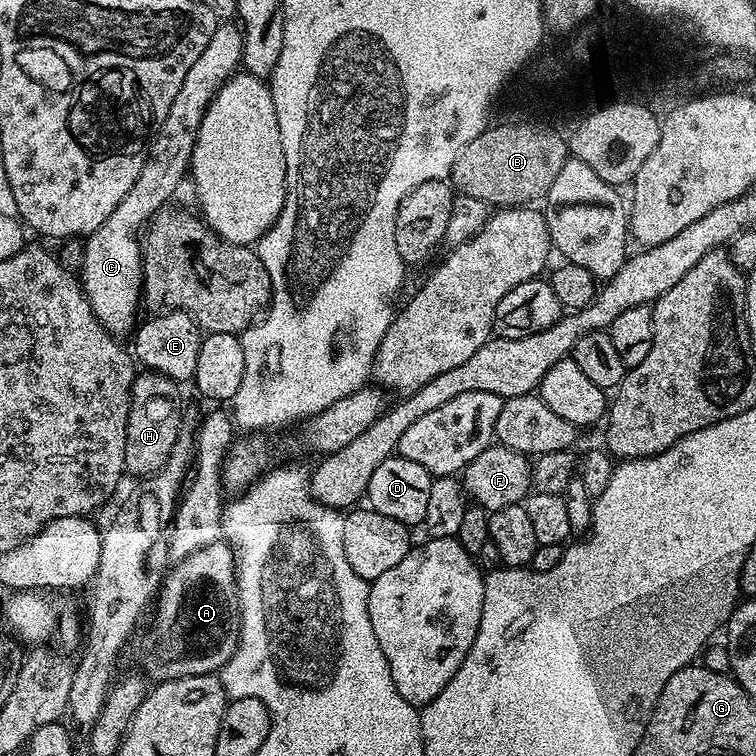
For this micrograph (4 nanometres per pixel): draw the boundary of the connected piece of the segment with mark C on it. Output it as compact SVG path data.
M221 23L214 30L206 50L202 50L198 62L186 73L186 82L182 82L182 90L174 97L170 114L166 114L152 137L148 156L142 162L138 178L134 178L134 186L130 186L126 198L118 202L114 214L83 241L84 261L80 264L78 279L101 326L116 338L127 337L138 324L136 307L139 309L142 304L142 233L152 217L171 201L168 199L179 190L180 183L183 180L185 183L202 118L216 97L216 91L241 67L243 40L244 34L235 23Z

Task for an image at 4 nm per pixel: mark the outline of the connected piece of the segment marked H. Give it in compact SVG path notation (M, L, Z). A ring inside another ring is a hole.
M141 371L132 384L132 409L126 424L126 454L124 470L130 477L145 478L154 476L166 466L174 442L182 427L180 412L180 388L177 381L166 378L157 372Z

